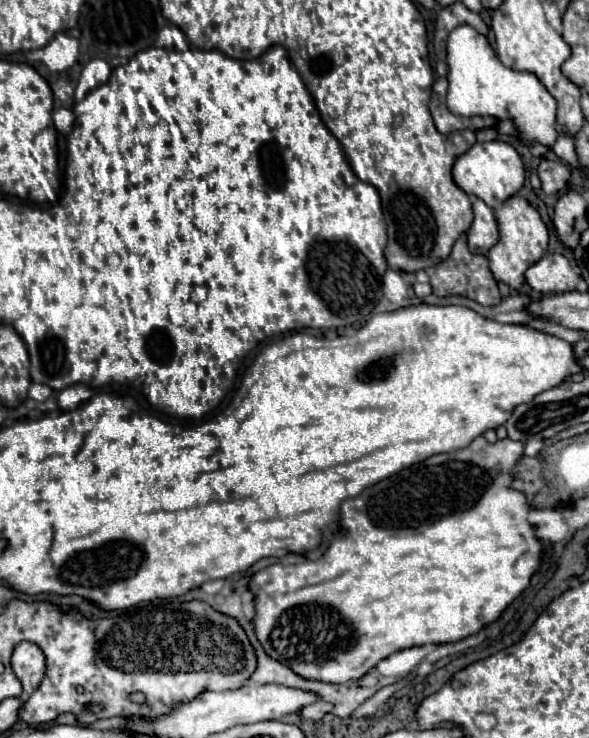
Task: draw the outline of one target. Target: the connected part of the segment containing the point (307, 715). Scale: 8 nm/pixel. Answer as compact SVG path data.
M316 701L312 705L306 705L304 709L300 709L300 717L302 719L308 719L308 721L318 721L322 719L326 713L330 713L332 705L326 703L326 701Z

